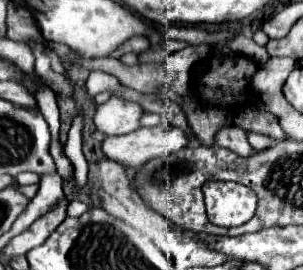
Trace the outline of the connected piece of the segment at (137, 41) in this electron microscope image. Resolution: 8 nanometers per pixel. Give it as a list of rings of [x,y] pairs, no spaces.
[[[133,36],[133,38],[129,38],[117,52],[113,52],[111,56],[113,56],[113,58],[119,58],[119,56],[125,54],[125,52],[135,52],[135,54],[139,54],[139,52],[143,52],[143,50],[147,50],[147,48],[149,48],[147,36]]]

